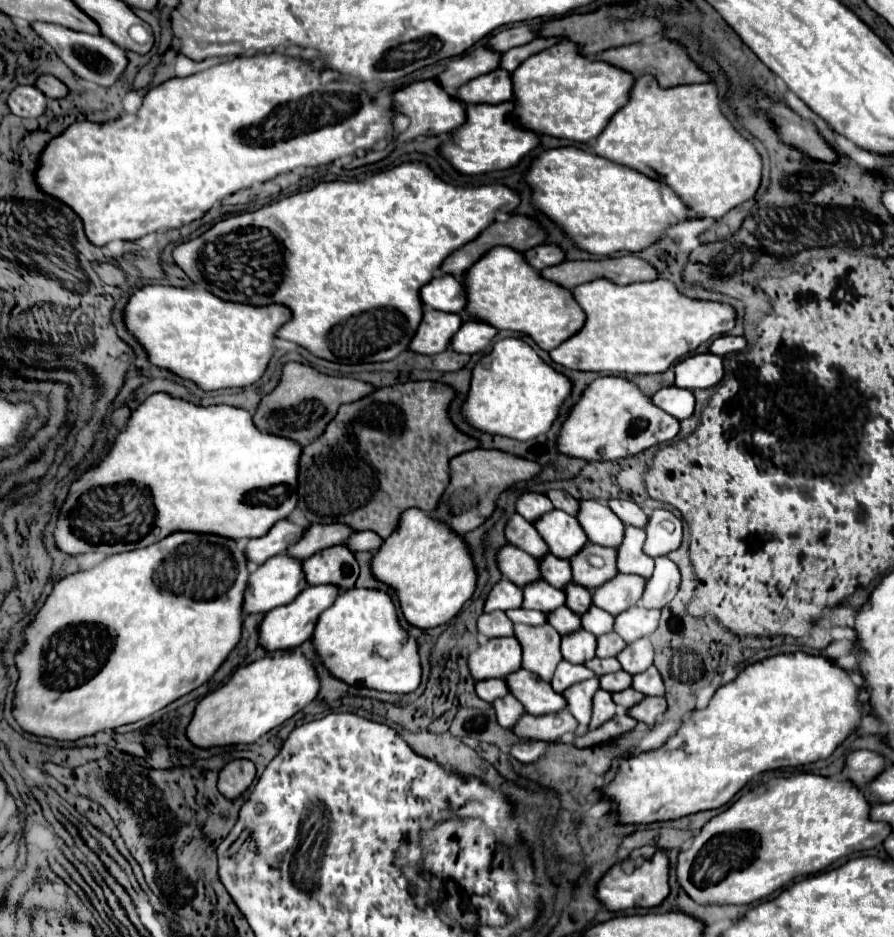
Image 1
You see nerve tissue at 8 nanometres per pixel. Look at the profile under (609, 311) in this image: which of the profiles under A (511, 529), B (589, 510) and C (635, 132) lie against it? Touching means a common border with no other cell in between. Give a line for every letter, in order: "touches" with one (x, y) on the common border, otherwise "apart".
A: apart
B: apart
C: apart

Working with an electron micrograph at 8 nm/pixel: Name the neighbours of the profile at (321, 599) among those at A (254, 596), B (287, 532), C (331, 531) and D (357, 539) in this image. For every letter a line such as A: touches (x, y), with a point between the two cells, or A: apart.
A: touches (286, 603)
B: apart
C: apart
D: apart

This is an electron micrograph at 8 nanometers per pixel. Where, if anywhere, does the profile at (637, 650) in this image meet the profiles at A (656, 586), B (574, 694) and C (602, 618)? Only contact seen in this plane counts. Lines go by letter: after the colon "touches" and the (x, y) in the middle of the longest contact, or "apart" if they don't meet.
A: apart
B: apart
C: apart

